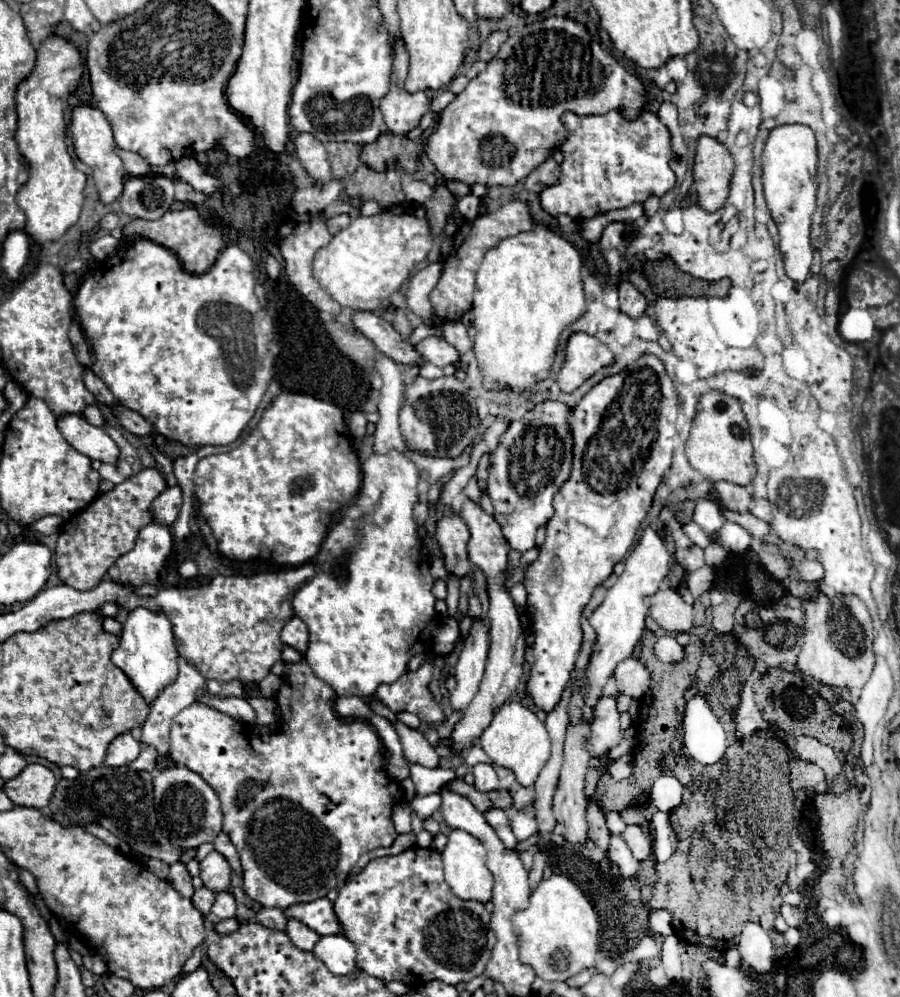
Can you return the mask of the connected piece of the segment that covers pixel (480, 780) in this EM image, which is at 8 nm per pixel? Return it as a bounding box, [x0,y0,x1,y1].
[472,764,498,792]

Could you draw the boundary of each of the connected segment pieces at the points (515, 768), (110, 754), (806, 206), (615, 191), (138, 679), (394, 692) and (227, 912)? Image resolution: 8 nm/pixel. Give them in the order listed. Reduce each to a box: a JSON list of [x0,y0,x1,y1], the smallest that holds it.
[[480,702,550,786],[106,732,142,766],[762,124,816,284],[540,110,676,220],[112,608,178,704],[378,664,444,726],[208,890,236,924]]

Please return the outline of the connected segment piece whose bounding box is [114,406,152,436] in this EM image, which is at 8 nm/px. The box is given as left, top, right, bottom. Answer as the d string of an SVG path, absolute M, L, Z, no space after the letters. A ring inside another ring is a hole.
M114 408L114 416L118 418L118 422L132 434L136 436L150 436L152 434L152 424L148 420L144 420L138 412L132 412L128 408Z

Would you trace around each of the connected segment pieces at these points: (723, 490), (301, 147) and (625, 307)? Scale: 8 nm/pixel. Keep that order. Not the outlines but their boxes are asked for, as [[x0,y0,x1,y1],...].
[[714,480,752,512],[294,132,332,184],[618,280,646,318]]

